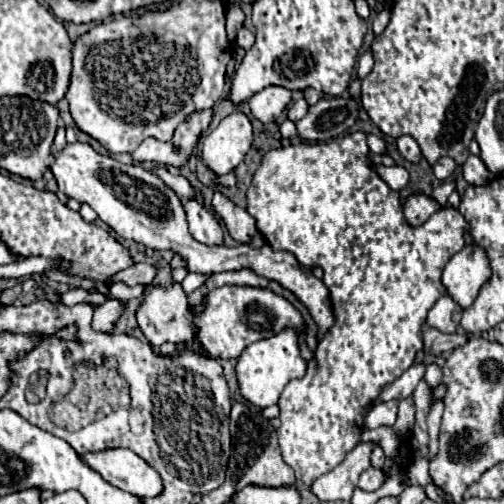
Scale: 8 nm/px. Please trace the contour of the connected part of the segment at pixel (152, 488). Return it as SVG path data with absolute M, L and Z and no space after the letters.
M109 448L99 452L85 452L81 460L99 472L109 484L141 496L151 498L163 490L161 476L129 448Z

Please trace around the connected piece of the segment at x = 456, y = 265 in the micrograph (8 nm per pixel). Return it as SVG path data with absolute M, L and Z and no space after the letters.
M469 244L457 252L443 270L443 286L461 308L469 308L473 304L489 278L491 266L487 264L487 254L477 244Z

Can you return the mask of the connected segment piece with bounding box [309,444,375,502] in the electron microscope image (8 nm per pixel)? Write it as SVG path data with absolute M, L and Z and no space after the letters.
M357 444L337 468L319 476L311 484L309 490L323 502L325 500L349 500L353 494L353 488L357 486L359 474L371 466L369 454L373 446L375 444Z

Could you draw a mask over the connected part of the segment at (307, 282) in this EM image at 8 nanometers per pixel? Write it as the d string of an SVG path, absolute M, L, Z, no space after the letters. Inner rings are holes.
M73 142L67 144L63 150L57 150L55 162L49 168L63 194L79 202L87 202L99 214L99 218L107 226L111 226L119 236L127 240L135 240L153 250L177 252L179 256L185 258L189 272L217 274L227 270L249 268L259 276L279 282L283 288L291 290L309 310L311 318L317 324L317 340L323 340L327 328L331 328L331 324L335 322L331 312L329 292L325 284L311 274L311 268L301 266L295 260L295 256L291 256L289 252L271 250L269 244L263 244L261 248L251 248L247 244L227 248L227 246L205 246L197 242L187 230L181 200L153 172L143 170L137 164L121 164L111 156L103 156L87 142Z

